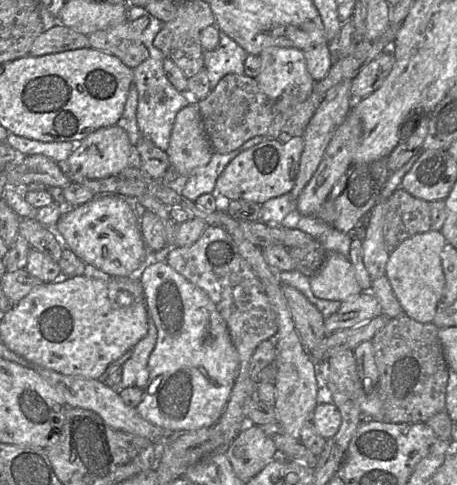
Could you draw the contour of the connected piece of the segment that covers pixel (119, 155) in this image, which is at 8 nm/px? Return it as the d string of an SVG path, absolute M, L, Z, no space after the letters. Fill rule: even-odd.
M115 124L99 128L87 135L71 152L63 166L71 181L81 184L115 175L131 165L136 165L136 146L131 144L125 130Z

